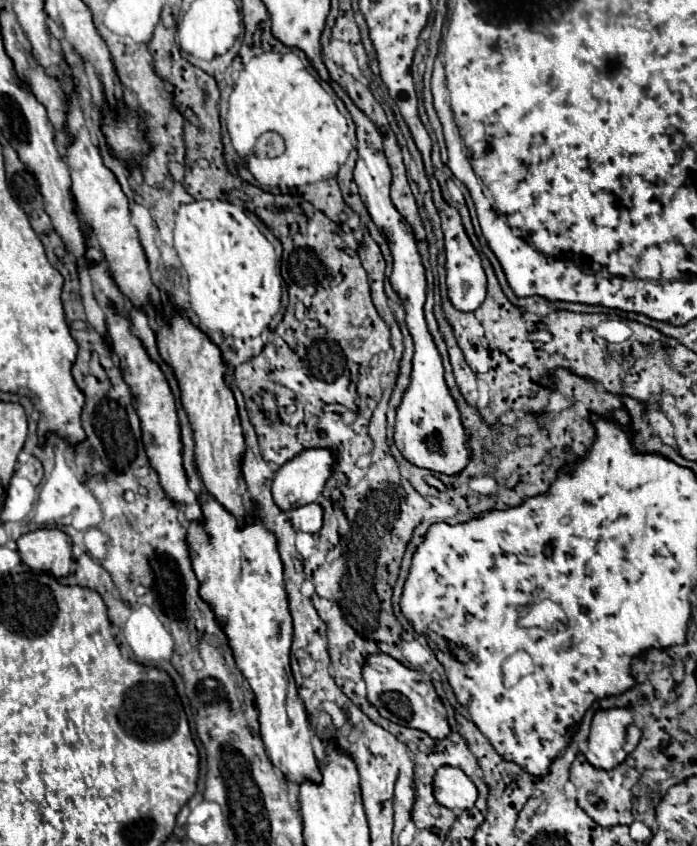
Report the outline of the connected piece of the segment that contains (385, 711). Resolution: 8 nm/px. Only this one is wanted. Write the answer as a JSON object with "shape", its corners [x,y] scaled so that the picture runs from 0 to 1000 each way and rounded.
{"shape":[[[537,772],[525,779],[519,788],[519,803],[525,807],[528,817],[528,829],[542,838],[542,843],[571,857],[603,862],[614,866],[620,874],[637,874],[646,866],[643,850],[640,850],[640,838],[620,810],[617,803],[611,803],[603,793],[588,791],[568,781],[560,774],[551,772]]]}

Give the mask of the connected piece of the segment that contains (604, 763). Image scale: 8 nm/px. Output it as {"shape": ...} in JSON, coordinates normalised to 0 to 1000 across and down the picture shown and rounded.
{"shape":[[[869,838],[869,840],[858,840],[849,850],[849,859],[846,859],[846,871],[844,871],[844,888],[841,888],[841,897],[846,904],[852,904],[855,909],[881,909],[884,904],[890,904],[901,890],[907,890],[918,876],[918,862],[910,857],[910,850],[904,845],[901,838]]]}

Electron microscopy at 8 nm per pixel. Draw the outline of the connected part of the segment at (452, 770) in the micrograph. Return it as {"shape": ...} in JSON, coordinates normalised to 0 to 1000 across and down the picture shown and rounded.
{"shape":[[[637,904],[623,914],[623,942],[631,952],[643,956],[674,956],[683,949],[683,928],[669,918],[663,909]]]}

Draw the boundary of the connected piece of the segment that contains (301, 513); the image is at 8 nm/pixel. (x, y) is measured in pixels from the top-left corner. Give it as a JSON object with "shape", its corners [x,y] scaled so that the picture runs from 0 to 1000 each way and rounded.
{"shape":[[[445,595],[445,597],[416,604],[416,616],[425,628],[453,630],[462,623],[462,609],[465,609],[462,599],[456,595]]]}

